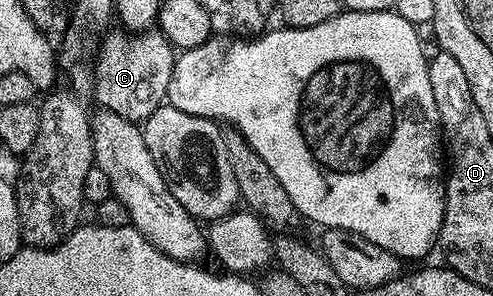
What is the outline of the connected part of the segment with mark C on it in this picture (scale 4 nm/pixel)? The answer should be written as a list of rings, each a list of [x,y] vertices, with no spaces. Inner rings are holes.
[[[152,28],[138,36],[132,36],[127,32],[119,33],[123,34],[108,33],[97,47],[97,53],[93,58],[93,95],[95,94],[102,109],[130,122],[142,124],[154,110],[164,105],[177,54],[166,36],[159,33],[158,29]]]

